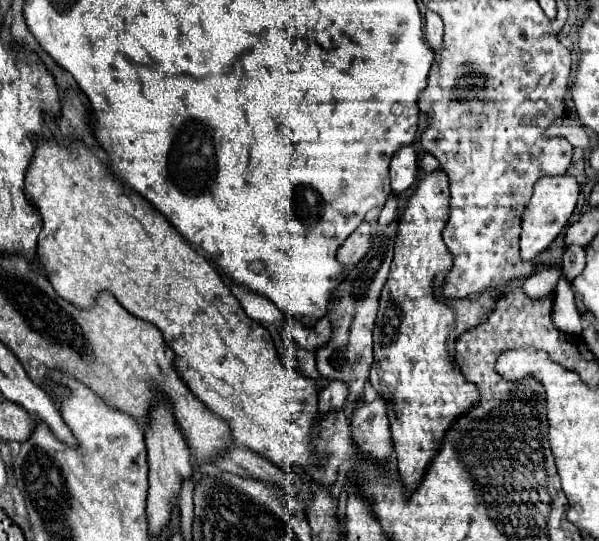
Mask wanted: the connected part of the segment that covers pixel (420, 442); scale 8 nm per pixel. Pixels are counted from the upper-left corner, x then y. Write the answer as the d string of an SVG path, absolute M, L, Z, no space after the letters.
M430 173L420 179L416 193L410 197L410 203L404 211L404 217L398 227L396 237L396 251L394 261L390 269L390 277L386 281L386 287L380 297L380 309L374 325L374 363L370 369L370 383L374 391L388 401L386 413L390 419L390 431L392 431L392 443L396 451L398 461L398 475L400 481L406 485L406 495L412 495L412 491L420 485L422 477L428 471L428 463L436 457L436 451L440 449L444 435L452 421L456 421L460 415L466 415L478 401L480 391L474 383L466 381L464 375L460 375L460 367L454 359L450 359L450 347L456 343L456 339L478 325L492 313L492 307L496 307L496 299L500 299L502 291L484 291L484 295L476 299L456 299L448 301L444 295L440 295L440 283L444 283L444 275L448 275L448 267L452 267L452 255L448 247L444 247L442 231L444 223L448 221L448 177L444 173Z

